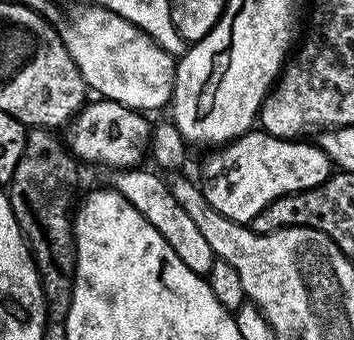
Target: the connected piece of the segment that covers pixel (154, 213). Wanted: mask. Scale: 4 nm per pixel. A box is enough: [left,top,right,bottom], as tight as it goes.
[111,169,216,276]

